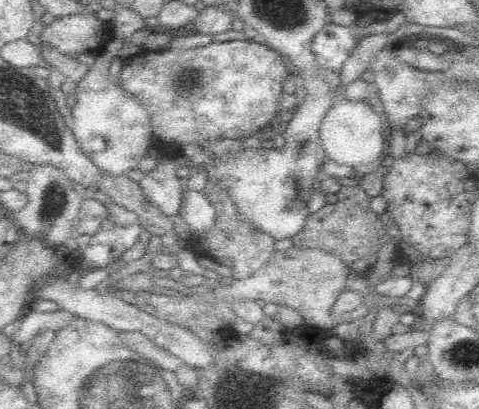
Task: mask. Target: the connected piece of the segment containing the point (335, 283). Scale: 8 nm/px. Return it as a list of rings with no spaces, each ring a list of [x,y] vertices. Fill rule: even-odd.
[[[293,246],[288,251],[276,250],[257,273],[243,280],[234,280],[226,287],[213,290],[213,293],[229,303],[239,300],[262,300],[265,304],[287,305],[303,315],[307,328],[315,328],[327,333],[339,323],[331,313],[337,299],[345,290],[351,272],[352,270],[337,255],[326,253],[321,249],[310,247],[298,249]]]

